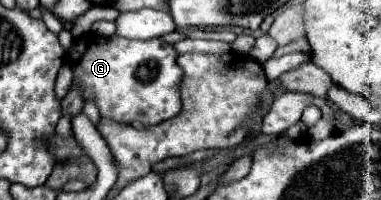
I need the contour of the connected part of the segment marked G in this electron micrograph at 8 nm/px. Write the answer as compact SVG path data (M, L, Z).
M85 34L77 38L67 52L67 64L73 70L73 84L81 88L83 100L93 100L99 108L103 118L111 118L121 124L131 122L143 122L147 126L161 124L169 118L175 118L181 112L181 96L179 96L179 84L183 78L183 70L177 64L177 52L173 44L167 44L161 38L153 40L129 40L123 36L97 36L97 34Z

